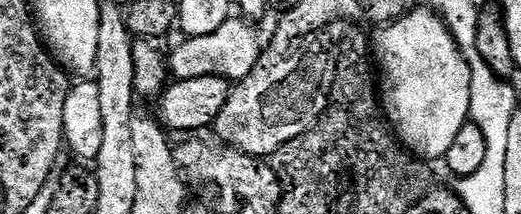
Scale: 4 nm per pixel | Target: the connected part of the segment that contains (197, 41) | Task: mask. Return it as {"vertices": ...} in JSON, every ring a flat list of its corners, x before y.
{"vertices":[[231,16,227,22,209,35,188,37,169,54,169,70,177,80,201,77,223,77,230,82,240,82,257,65,263,51,256,28,250,21]]}

